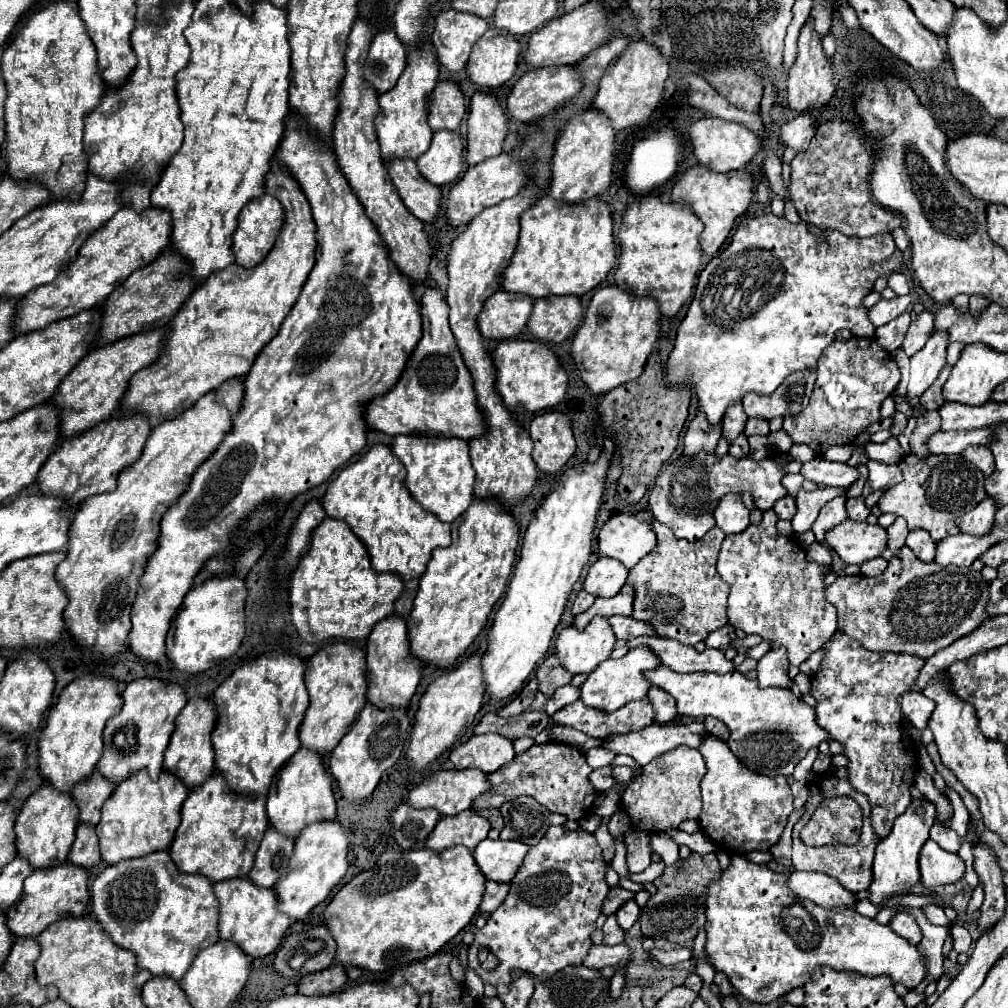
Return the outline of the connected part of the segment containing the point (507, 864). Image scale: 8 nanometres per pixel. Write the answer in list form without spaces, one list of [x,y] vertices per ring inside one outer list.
[[[484,839],[474,849],[474,859],[488,881],[510,883],[526,853],[528,853],[528,845],[520,841]]]

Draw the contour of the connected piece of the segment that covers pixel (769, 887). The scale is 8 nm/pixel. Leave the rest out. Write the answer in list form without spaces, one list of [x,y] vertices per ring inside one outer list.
[[[734,855],[730,867],[722,871],[720,881],[714,881],[708,887],[706,953],[714,969],[724,973],[744,999],[754,1003],[778,1001],[792,989],[804,987],[816,967],[856,971],[866,977],[886,975],[892,983],[904,983],[906,987],[916,987],[926,977],[922,955],[906,939],[890,931],[886,925],[880,925],[876,919],[864,917],[852,909],[828,911],[826,907],[816,907],[816,903],[792,895],[786,887],[786,879],[786,873],[774,873],[766,865],[754,865],[746,857]]]

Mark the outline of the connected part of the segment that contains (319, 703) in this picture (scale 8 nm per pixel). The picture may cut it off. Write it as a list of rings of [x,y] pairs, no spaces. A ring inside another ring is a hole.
[[[330,643],[308,659],[306,689],[310,693],[310,707],[300,725],[300,741],[316,753],[330,753],[346,731],[358,719],[366,705],[366,653],[350,643]]]

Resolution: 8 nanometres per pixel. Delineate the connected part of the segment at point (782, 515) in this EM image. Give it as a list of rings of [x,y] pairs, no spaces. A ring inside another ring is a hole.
[[[790,495],[782,497],[780,501],[776,501],[774,511],[776,511],[778,519],[792,519],[792,515],[796,513],[796,499]]]

